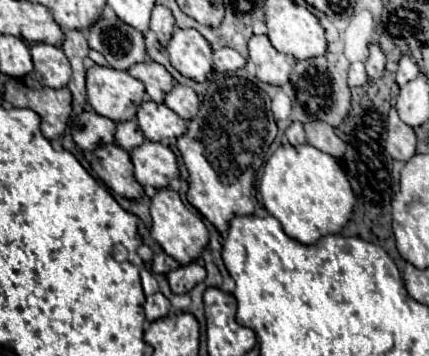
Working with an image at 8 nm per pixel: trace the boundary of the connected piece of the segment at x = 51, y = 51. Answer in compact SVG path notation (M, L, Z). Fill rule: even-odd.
M32 44L30 54L34 60L34 74L42 86L64 88L72 76L70 62L62 48L50 44Z

